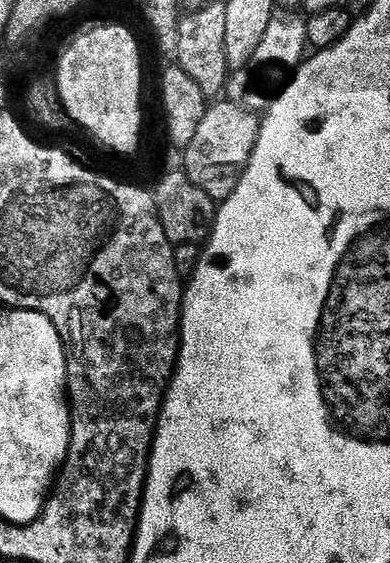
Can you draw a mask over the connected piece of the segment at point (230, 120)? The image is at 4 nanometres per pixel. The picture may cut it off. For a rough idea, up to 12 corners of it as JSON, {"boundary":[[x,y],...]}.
{"boundary":[[207,105],[184,173],[209,198],[238,186],[259,115]]}

